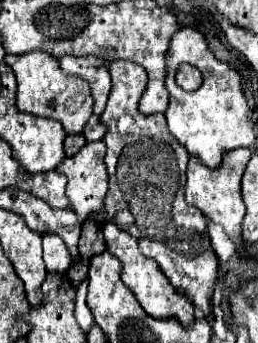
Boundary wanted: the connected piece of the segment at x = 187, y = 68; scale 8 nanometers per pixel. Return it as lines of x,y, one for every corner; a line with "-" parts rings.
180,65
176,73
176,83
184,91
196,91
202,85
202,73
192,65

